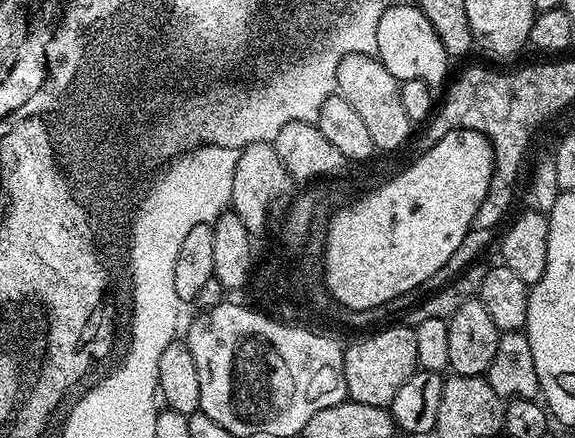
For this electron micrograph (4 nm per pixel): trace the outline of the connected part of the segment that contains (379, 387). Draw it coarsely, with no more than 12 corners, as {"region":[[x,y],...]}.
{"region":[[401,324],[344,351],[349,400],[388,408],[418,371]]}

